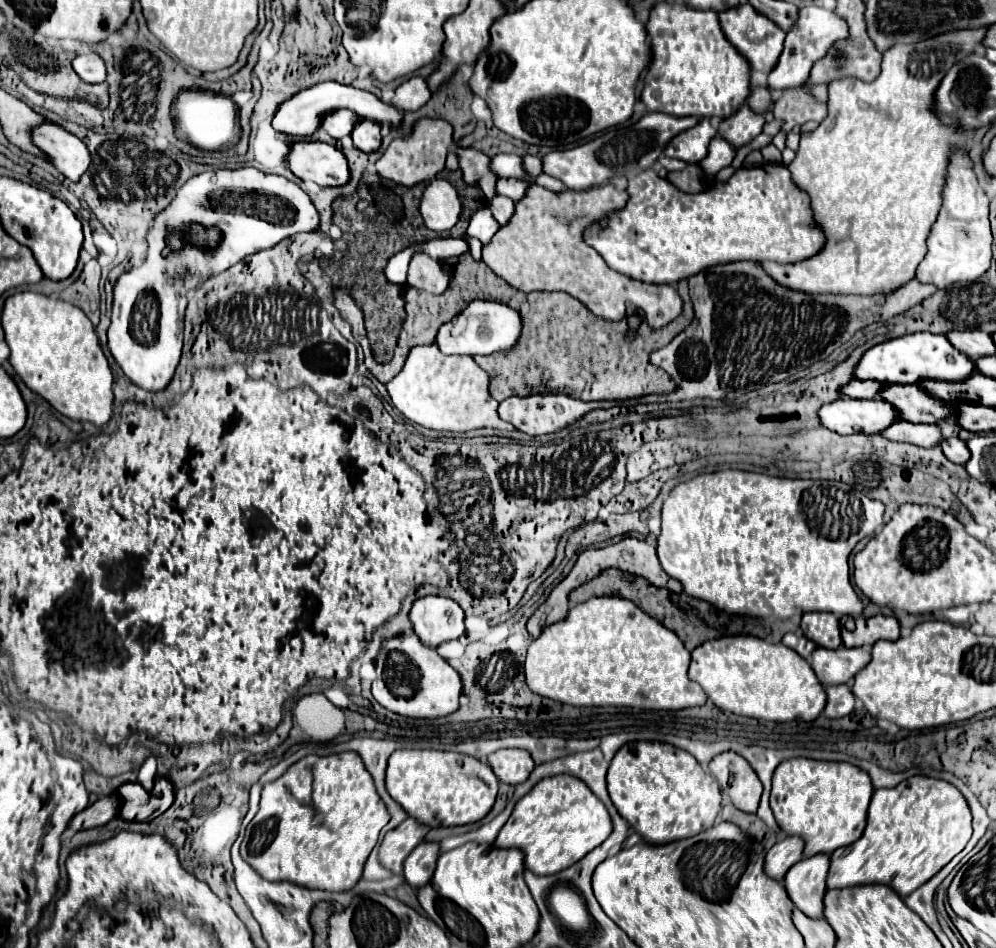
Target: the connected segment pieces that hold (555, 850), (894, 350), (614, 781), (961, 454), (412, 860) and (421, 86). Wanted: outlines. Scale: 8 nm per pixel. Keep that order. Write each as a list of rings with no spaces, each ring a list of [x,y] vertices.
[[[553,775],[539,781],[523,799],[517,801],[509,821],[499,831],[495,845],[499,849],[517,847],[525,855],[525,867],[535,875],[555,875],[611,835],[611,817],[595,793],[573,775]]]
[[[933,333],[905,335],[875,345],[863,355],[859,365],[855,367],[857,379],[875,379],[875,381],[899,383],[899,385],[919,383],[923,379],[967,381],[973,373],[975,373],[975,363],[969,357],[965,357],[961,351],[957,351],[953,345],[949,345],[949,339],[945,335],[933,335]]]
[[[635,741],[621,747],[609,765],[607,789],[619,815],[635,829],[635,833],[639,833],[647,843],[653,845],[665,845],[671,841],[697,835],[709,829],[721,811],[721,789],[717,781],[701,769],[693,755],[667,743]]]
[[[959,437],[945,439],[945,441],[941,443],[941,449],[943,449],[945,457],[947,457],[949,461],[953,461],[953,463],[965,465],[965,461],[969,459],[969,447],[967,447],[967,443],[965,443],[963,439],[959,439]]]
[[[421,843],[413,853],[405,859],[405,881],[413,887],[419,889],[421,885],[429,883],[429,877],[433,877],[435,861],[439,857],[439,843]]]
[[[413,77],[397,87],[395,97],[391,99],[391,105],[401,111],[417,111],[429,101],[429,97],[431,97],[431,91],[427,83],[421,77]]]

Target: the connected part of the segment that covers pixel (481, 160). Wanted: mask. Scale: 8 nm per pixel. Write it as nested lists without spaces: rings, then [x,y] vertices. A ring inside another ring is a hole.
[[[457,149],[463,179],[469,185],[479,185],[487,197],[495,197],[497,175],[491,171],[491,159],[477,149]]]

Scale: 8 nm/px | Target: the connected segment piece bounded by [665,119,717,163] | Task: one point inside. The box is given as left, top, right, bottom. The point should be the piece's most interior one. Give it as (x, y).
(690, 146)

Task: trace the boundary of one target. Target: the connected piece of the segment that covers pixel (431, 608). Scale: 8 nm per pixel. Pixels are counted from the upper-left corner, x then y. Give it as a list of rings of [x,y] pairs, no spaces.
[[[423,597],[411,607],[409,619],[419,639],[429,647],[463,635],[463,609],[447,597]]]

